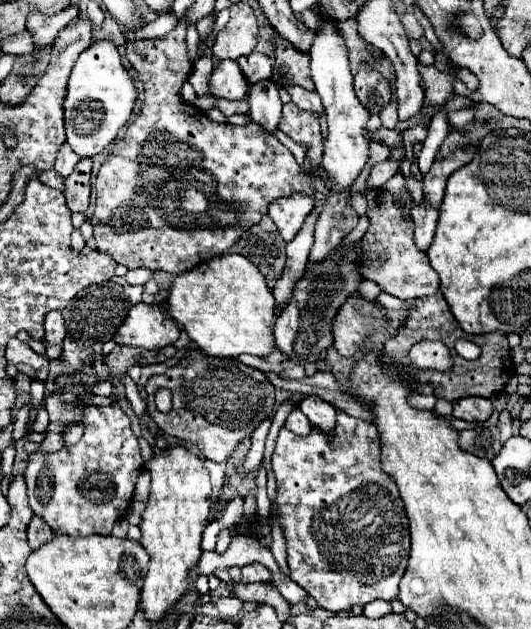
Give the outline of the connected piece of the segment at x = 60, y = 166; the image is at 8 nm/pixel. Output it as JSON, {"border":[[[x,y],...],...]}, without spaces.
{"border":[[[66,144],[60,148],[58,152],[58,158],[56,158],[56,164],[54,164],[54,170],[58,176],[62,178],[68,178],[74,170],[74,166],[78,164],[78,156],[74,156],[74,152],[70,152],[70,148],[66,148]]]}

